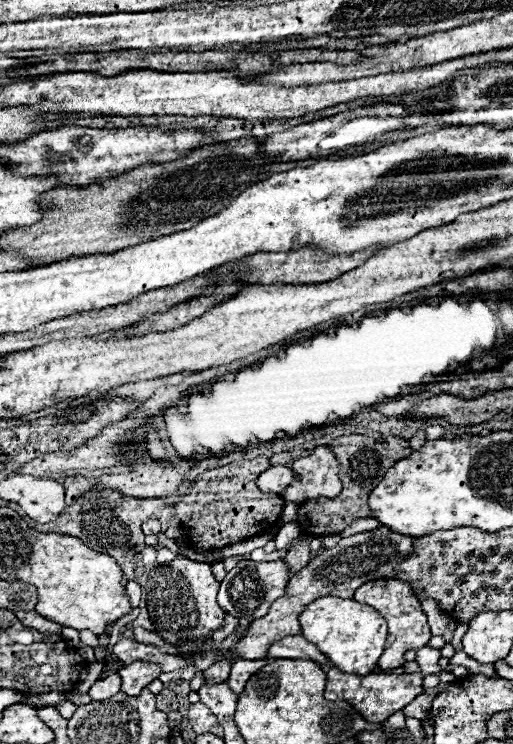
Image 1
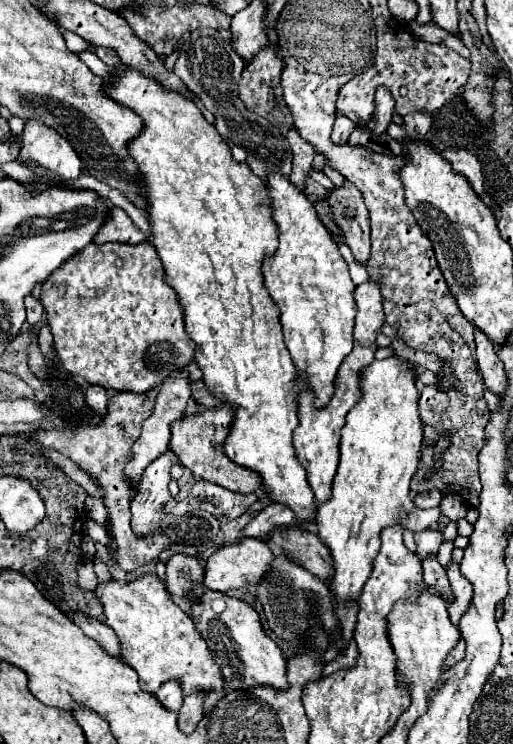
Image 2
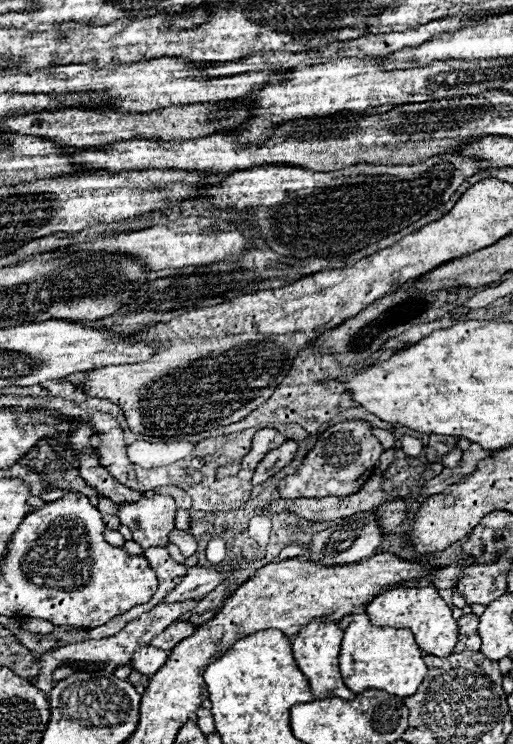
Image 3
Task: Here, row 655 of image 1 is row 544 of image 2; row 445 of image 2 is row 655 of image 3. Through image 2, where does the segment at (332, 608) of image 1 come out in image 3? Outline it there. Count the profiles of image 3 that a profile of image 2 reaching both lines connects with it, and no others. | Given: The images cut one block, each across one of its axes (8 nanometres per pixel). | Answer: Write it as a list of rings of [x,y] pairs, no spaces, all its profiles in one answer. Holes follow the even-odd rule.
[[[354,614],[352,624],[346,628],[340,648],[340,672],[352,692],[364,692],[368,688],[386,690],[394,696],[406,698],[416,694],[422,678],[426,676],[426,664],[422,650],[414,642],[414,636],[406,628],[378,628],[372,626],[366,614]]]

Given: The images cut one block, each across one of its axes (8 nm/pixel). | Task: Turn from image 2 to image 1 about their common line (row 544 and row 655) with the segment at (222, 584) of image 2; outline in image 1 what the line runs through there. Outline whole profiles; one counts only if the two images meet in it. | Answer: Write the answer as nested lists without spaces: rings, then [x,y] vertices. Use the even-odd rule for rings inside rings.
[[[380,526],[378,530],[354,534],[350,538],[342,538],[334,548],[320,550],[318,556],[314,556],[298,574],[292,576],[288,582],[288,592],[272,602],[272,608],[266,616],[256,618],[250,626],[244,638],[240,638],[234,646],[228,650],[228,660],[262,660],[268,656],[268,644],[272,640],[280,640],[280,636],[296,636],[300,634],[298,616],[300,612],[316,598],[322,596],[340,596],[340,598],[352,598],[356,588],[360,588],[366,582],[372,582],[376,578],[392,578],[396,564],[412,552],[412,538],[404,534],[390,532],[386,526]]]

